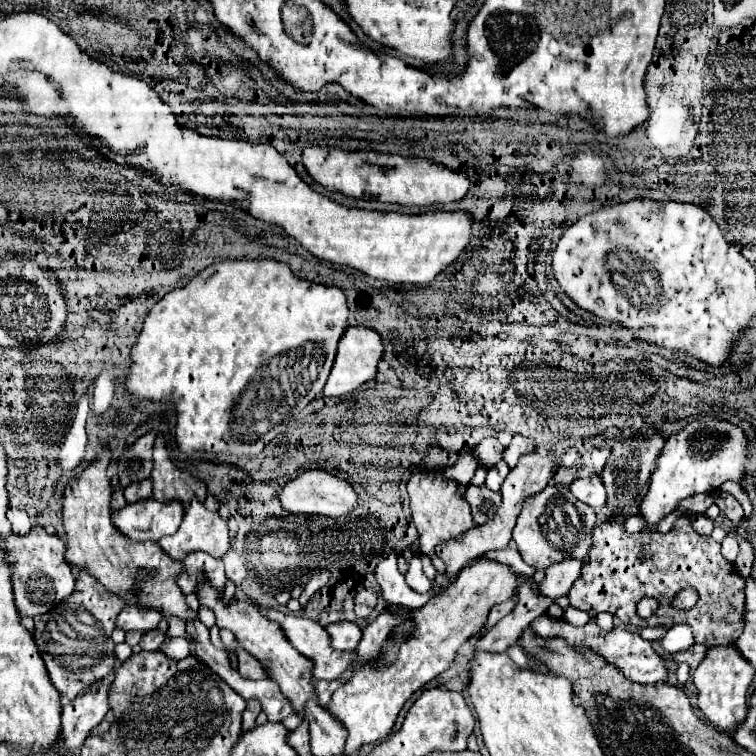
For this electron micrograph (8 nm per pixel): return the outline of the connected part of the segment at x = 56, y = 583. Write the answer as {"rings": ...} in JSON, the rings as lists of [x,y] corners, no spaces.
{"rings":[[[33,528],[27,536],[15,536],[15,548],[9,540],[3,542],[3,550],[17,552],[19,556],[9,556],[9,560],[15,564],[13,572],[13,592],[15,592],[15,604],[17,612],[21,616],[35,618],[39,614],[47,614],[47,610],[53,610],[63,598],[67,598],[75,588],[75,576],[65,560],[65,542],[57,536],[47,534],[43,528]]]}

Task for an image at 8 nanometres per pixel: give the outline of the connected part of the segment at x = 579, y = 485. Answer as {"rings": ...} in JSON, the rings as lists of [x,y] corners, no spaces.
{"rings":[[[577,478],[573,484],[571,484],[571,494],[575,498],[579,498],[581,502],[589,504],[591,508],[601,508],[605,506],[605,500],[607,500],[607,490],[601,482],[601,478]]]}

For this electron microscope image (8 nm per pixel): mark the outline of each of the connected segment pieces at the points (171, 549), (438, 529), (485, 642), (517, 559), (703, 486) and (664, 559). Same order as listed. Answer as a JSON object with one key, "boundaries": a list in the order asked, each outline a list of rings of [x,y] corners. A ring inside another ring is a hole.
{"boundaries":[[[[193,498],[185,510],[183,524],[173,536],[159,540],[159,546],[173,560],[183,560],[191,552],[207,552],[221,560],[229,550],[229,530],[219,514],[209,512]]],[[[417,472],[417,474],[413,474],[409,484],[407,484],[407,492],[411,498],[413,522],[415,522],[415,528],[419,530],[421,552],[431,556],[435,570],[439,574],[443,574],[445,566],[443,566],[443,562],[439,562],[435,548],[443,542],[459,540],[467,530],[471,530],[475,526],[471,512],[469,512],[469,504],[463,496],[457,494],[457,484],[447,482],[441,472]]],[[[525,582],[517,592],[517,606],[511,614],[507,614],[501,622],[497,622],[485,636],[481,636],[475,644],[475,652],[505,652],[509,646],[517,644],[517,638],[523,630],[541,614],[547,612],[547,606],[553,604],[551,598],[543,594],[535,594],[531,584]]],[[[510,548],[491,550],[485,553],[483,556],[506,564],[516,574],[521,574],[521,576],[527,576],[527,578],[531,578],[531,576],[533,576],[533,572],[535,572],[535,570],[533,570],[533,567],[530,567],[523,561],[518,550],[513,550]]],[[[705,420],[691,422],[679,434],[673,434],[665,444],[663,454],[659,454],[657,468],[651,474],[649,492],[639,504],[641,516],[649,524],[657,524],[661,518],[673,512],[683,498],[689,498],[693,494],[703,494],[703,492],[715,492],[719,484],[727,480],[739,482],[745,474],[747,462],[749,462],[747,440],[745,440],[745,434],[737,426],[723,422],[723,430],[707,430]]],[[[623,514],[611,516],[595,528],[593,546],[589,550],[587,566],[575,586],[567,592],[573,608],[585,610],[591,618],[599,612],[611,612],[627,628],[645,626],[675,626],[689,624],[699,644],[727,646],[735,642],[743,632],[743,606],[745,606],[745,580],[733,564],[721,556],[721,544],[711,536],[703,536],[693,530],[691,518],[681,516],[667,534],[659,532],[625,532]],[[693,588],[699,600],[693,608],[683,610],[671,606],[677,592]],[[641,598],[655,598],[659,608],[651,618],[637,616],[637,604]]]]}

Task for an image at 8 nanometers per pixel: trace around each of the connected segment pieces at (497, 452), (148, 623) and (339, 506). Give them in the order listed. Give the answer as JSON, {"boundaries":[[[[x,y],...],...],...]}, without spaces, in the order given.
{"boundaries":[[[[485,438],[477,448],[475,448],[475,458],[477,458],[477,466],[483,466],[487,470],[491,470],[491,466],[497,460],[503,460],[503,448],[499,444],[497,438]]],[[[127,605],[117,618],[117,626],[129,630],[139,630],[144,633],[157,628],[162,619],[161,614],[155,610],[145,610],[137,606]]],[[[311,468],[311,470],[301,472],[295,480],[285,484],[285,488],[281,492],[281,504],[289,512],[323,514],[323,516],[329,516],[329,518],[341,518],[357,506],[357,494],[355,494],[355,490],[351,488],[349,482],[339,480],[337,476],[333,476],[325,470]]]]}

